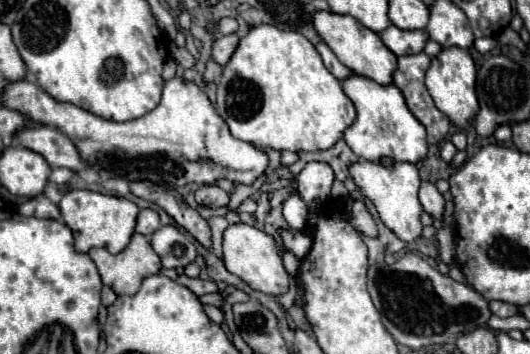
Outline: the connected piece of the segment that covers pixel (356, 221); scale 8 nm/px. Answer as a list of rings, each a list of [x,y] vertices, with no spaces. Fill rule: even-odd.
[[[352,199],[352,211],[350,211],[350,225],[358,229],[362,235],[378,239],[378,227],[376,221],[372,219],[368,207],[364,205],[362,199]]]

